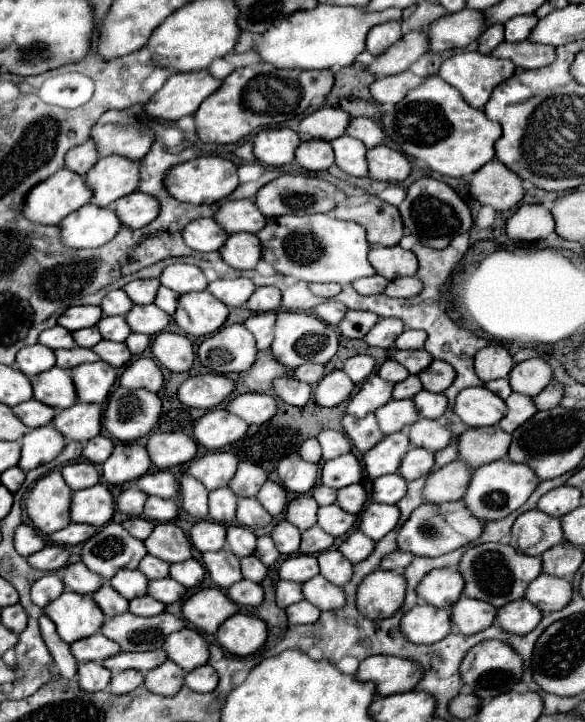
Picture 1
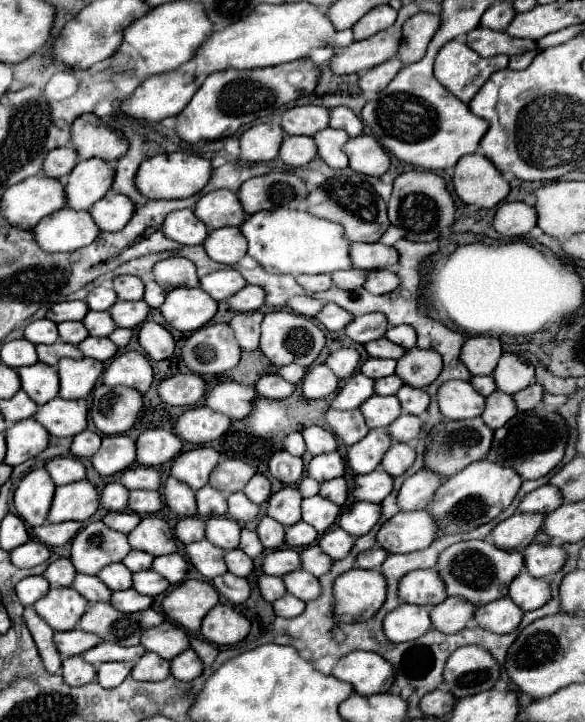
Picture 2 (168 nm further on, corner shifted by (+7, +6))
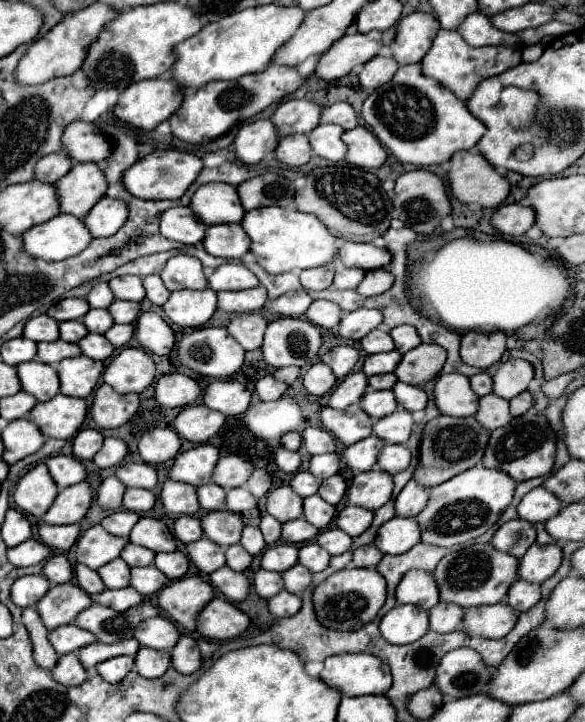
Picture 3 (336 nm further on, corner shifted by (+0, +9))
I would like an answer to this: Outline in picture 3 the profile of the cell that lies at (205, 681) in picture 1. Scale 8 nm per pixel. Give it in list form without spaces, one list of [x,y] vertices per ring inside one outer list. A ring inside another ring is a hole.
[[[181,636],[171,652],[171,664],[181,674],[193,674],[201,668],[201,652],[191,636]]]

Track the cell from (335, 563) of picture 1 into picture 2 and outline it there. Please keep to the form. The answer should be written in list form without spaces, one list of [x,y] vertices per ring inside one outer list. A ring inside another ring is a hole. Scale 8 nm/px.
[[[318,545],[302,549],[300,551],[300,561],[302,561],[302,569],[312,573],[314,577],[320,577],[320,575],[328,573],[330,567],[332,567],[332,559],[326,557],[326,553]]]

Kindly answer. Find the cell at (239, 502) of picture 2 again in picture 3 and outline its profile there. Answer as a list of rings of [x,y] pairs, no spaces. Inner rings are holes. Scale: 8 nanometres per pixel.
[[[233,488],[227,492],[227,509],[235,514],[243,514],[257,506],[257,500],[247,488]]]

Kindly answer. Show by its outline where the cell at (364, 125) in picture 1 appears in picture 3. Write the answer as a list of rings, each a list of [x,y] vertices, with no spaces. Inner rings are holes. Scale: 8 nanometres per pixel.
[[[339,102],[339,104],[333,104],[333,106],[329,106],[329,108],[323,108],[321,122],[339,124],[339,126],[343,126],[345,130],[351,130],[351,128],[359,126],[357,114],[355,114],[353,106],[347,104],[347,102]]]

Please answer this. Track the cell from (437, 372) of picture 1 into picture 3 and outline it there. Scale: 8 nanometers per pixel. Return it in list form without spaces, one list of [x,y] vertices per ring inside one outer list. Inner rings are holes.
[[[419,344],[409,350],[399,366],[395,368],[395,376],[413,386],[423,386],[431,378],[435,378],[447,360],[447,352],[435,344]]]

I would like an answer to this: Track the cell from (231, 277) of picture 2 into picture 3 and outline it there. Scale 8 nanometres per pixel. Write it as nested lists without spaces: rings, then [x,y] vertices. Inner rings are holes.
[[[223,264],[209,276],[209,288],[215,292],[247,290],[255,286],[259,286],[259,280],[243,264]]]

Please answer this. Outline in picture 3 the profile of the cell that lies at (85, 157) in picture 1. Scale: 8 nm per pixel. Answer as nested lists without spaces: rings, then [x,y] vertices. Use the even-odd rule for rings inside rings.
[[[55,152],[55,154],[47,154],[43,156],[37,166],[35,166],[35,178],[43,180],[47,184],[55,184],[57,180],[61,180],[69,170],[71,170],[73,162],[67,156],[67,152]]]

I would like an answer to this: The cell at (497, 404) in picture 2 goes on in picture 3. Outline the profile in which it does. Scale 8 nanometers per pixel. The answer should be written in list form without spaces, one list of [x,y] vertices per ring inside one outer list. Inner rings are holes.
[[[487,394],[479,400],[479,410],[475,414],[479,424],[487,430],[495,430],[501,426],[507,426],[511,422],[511,406],[509,400],[497,396],[497,394]]]

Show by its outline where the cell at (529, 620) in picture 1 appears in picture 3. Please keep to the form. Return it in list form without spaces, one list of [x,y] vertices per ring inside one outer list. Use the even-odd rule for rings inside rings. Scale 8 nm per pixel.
[[[501,602],[493,606],[467,608],[463,618],[463,628],[467,634],[483,638],[503,638],[517,622],[515,610]]]

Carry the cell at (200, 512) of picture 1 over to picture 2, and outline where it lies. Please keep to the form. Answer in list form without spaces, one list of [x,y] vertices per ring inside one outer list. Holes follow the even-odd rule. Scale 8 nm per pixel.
[[[174,477],[166,479],[162,499],[164,499],[164,505],[178,517],[196,515],[196,499],[194,497],[196,497],[196,493],[182,481],[178,481]]]

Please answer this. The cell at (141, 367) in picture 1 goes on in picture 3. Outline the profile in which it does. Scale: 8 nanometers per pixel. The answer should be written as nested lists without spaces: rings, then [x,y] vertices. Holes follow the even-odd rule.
[[[123,348],[113,356],[111,364],[103,372],[103,382],[115,392],[143,392],[155,380],[155,362],[141,348]]]

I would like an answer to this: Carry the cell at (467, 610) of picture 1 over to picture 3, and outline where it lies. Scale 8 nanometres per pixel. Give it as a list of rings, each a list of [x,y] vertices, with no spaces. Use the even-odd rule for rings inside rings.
[[[439,602],[429,612],[429,628],[435,632],[455,632],[463,624],[465,610],[451,602]]]

